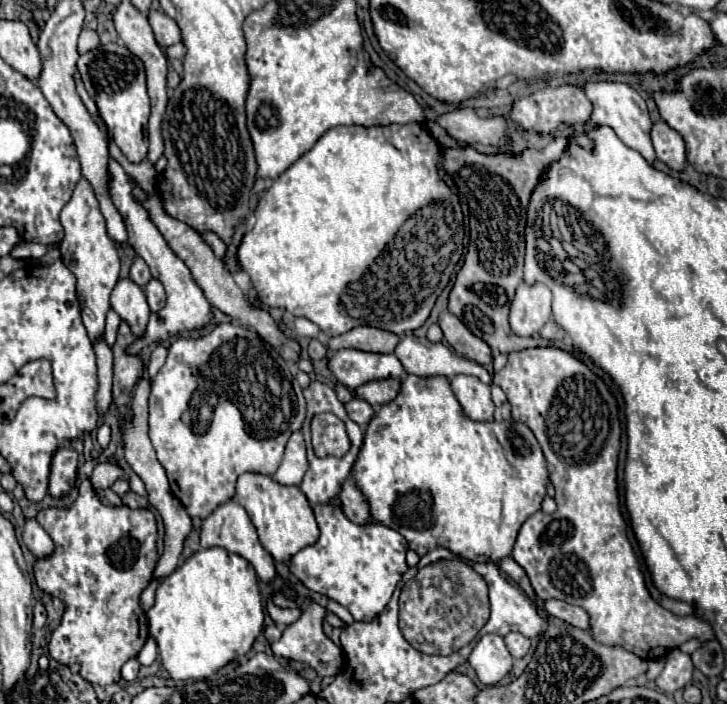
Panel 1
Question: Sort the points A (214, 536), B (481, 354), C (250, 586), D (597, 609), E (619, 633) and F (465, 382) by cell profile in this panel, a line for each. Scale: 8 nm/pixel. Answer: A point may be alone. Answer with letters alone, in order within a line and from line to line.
A
B
C
D E
F

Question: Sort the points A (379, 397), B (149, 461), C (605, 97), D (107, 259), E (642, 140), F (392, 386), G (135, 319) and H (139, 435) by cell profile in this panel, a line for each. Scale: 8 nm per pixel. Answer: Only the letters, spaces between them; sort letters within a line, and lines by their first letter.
A F
B H
C E
D
G

